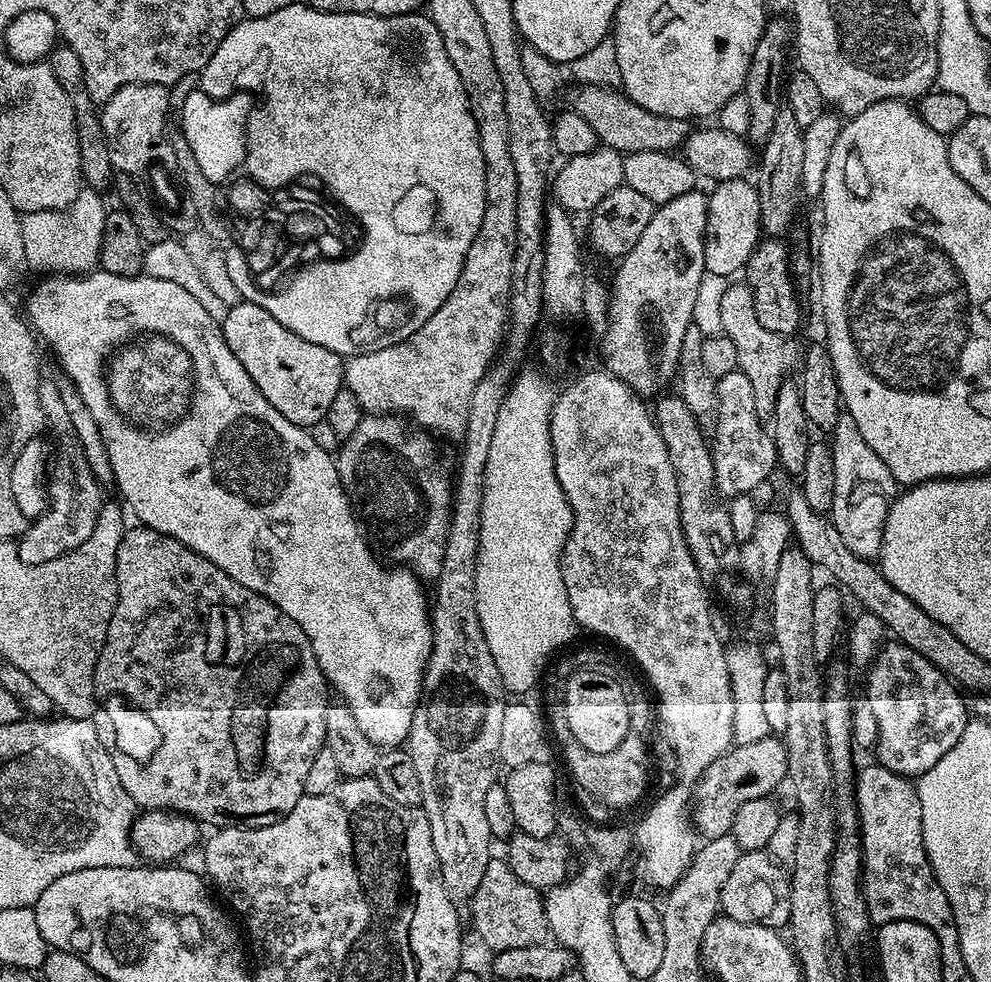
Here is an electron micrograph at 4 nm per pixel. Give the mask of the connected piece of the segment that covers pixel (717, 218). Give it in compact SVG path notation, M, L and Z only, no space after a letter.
M751 179L721 180L715 185L713 192L707 193L708 213L706 214L706 230L704 231L704 270L710 274L722 274L729 278L735 277L748 263L750 254L762 239L760 224L760 207L756 185Z

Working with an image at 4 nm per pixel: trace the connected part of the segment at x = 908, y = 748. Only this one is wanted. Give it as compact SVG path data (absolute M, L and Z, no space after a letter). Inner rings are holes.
M899 642L885 643L876 654L867 669L868 675L868 708L872 711L871 719L876 723L875 759L886 770L894 770L894 774L902 774L909 778L918 778L934 762L946 755L946 750L954 750L954 742L962 738L970 719L970 708L960 695L961 689L948 679L946 673L938 670L922 654L910 650Z

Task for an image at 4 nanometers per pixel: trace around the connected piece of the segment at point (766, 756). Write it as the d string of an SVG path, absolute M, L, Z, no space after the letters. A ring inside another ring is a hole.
M768 735L761 740L736 744L723 752L705 770L694 785L690 801L690 819L699 835L705 841L727 836L731 833L734 814L738 814L746 802L754 798L771 797L772 791L785 783L788 775L788 751L783 739Z

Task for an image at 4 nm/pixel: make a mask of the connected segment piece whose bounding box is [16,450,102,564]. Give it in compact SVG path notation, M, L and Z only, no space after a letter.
M78 450L60 452L56 456L56 469L50 472L51 488L47 493L48 506L43 513L29 523L28 528L18 537L16 549L27 564L50 562L86 542L94 526L98 522L98 514L102 507L100 492L102 486L94 478L90 470L90 462L86 462L86 454Z

